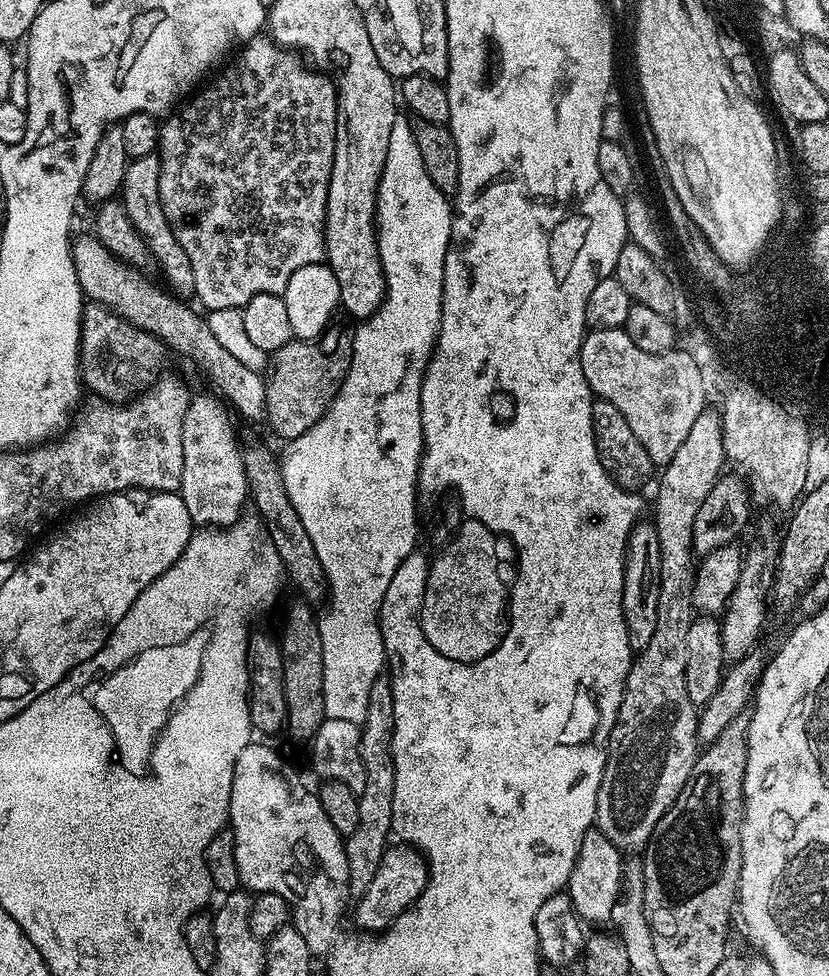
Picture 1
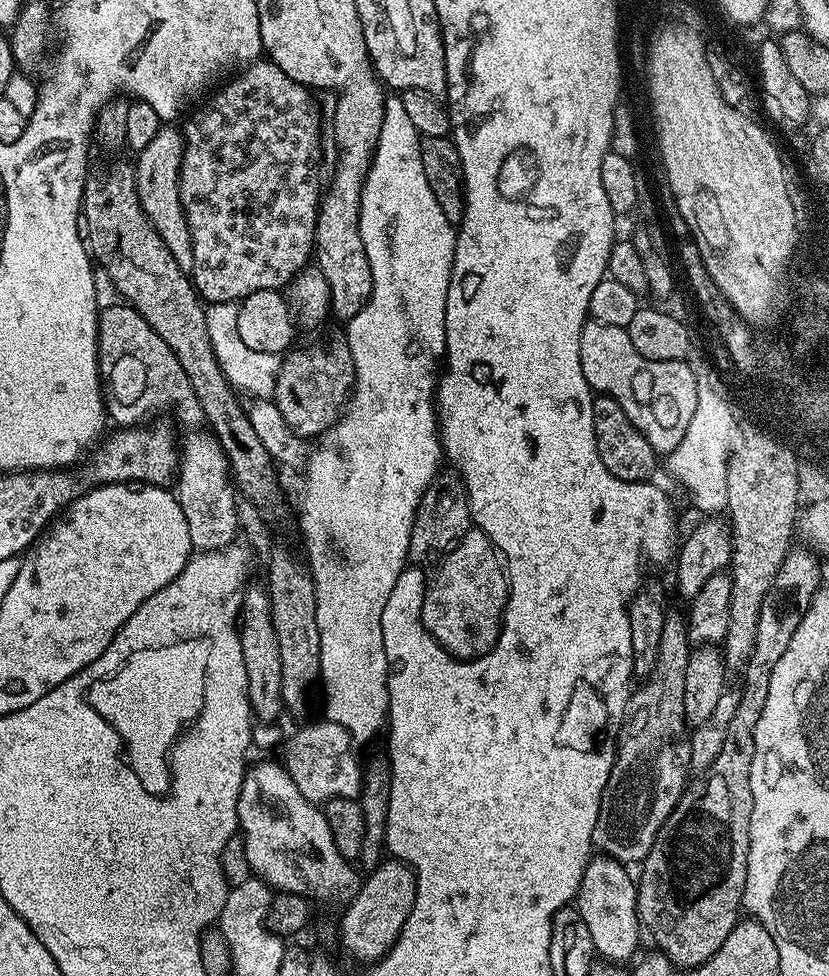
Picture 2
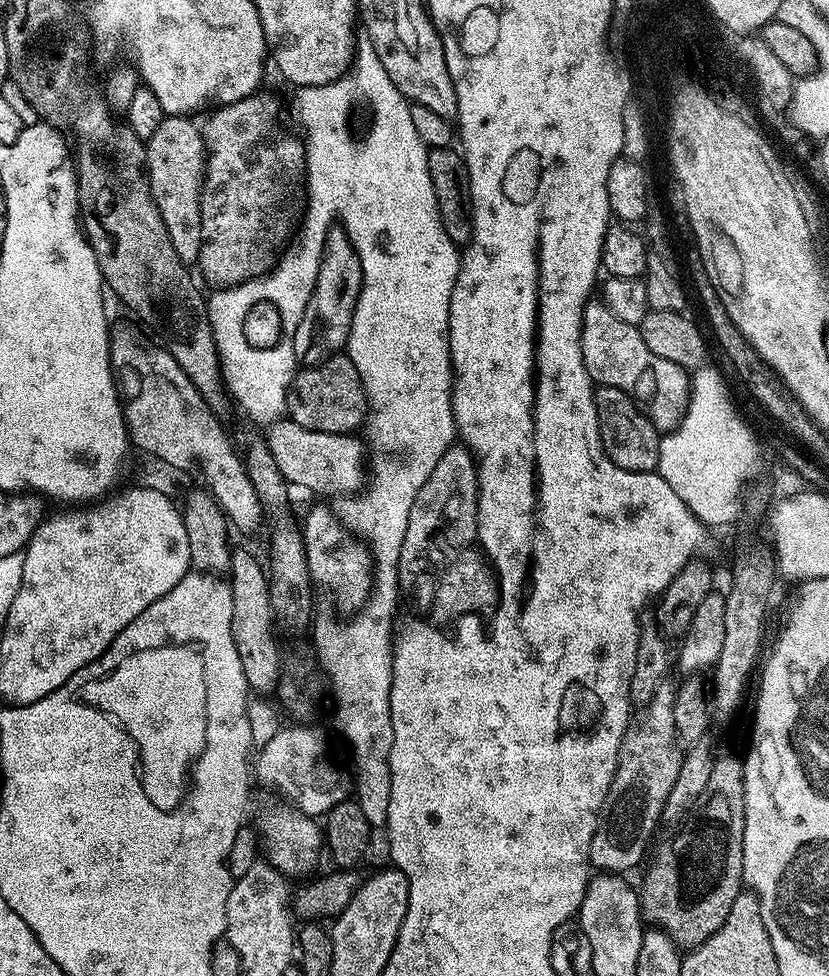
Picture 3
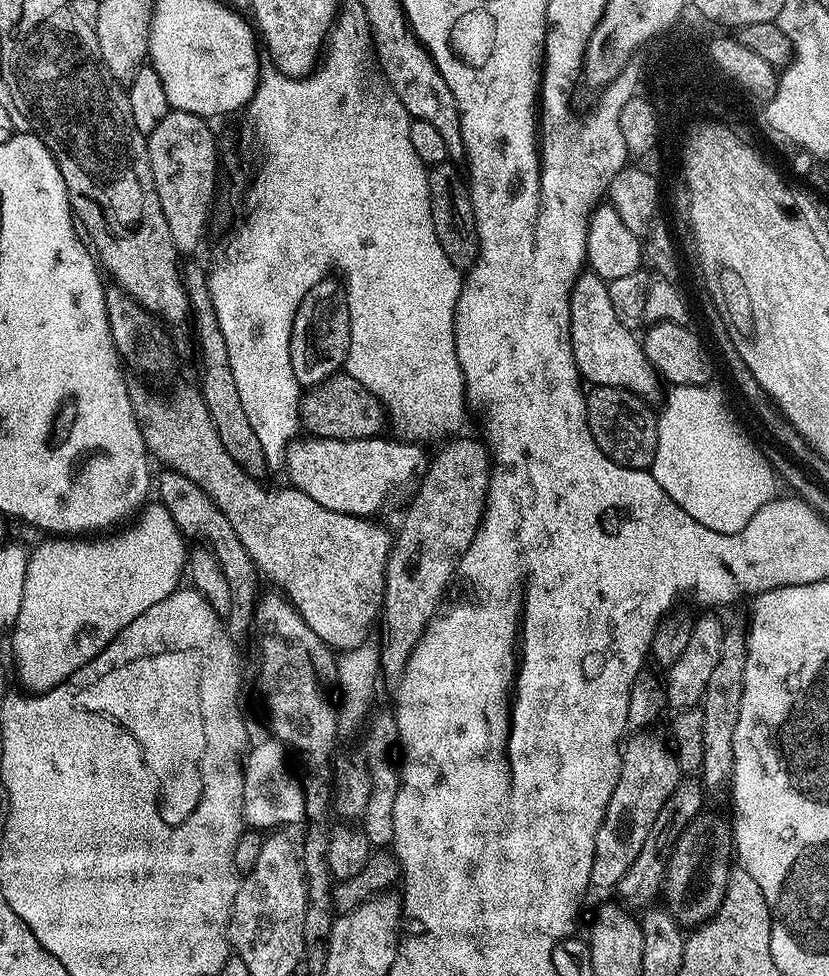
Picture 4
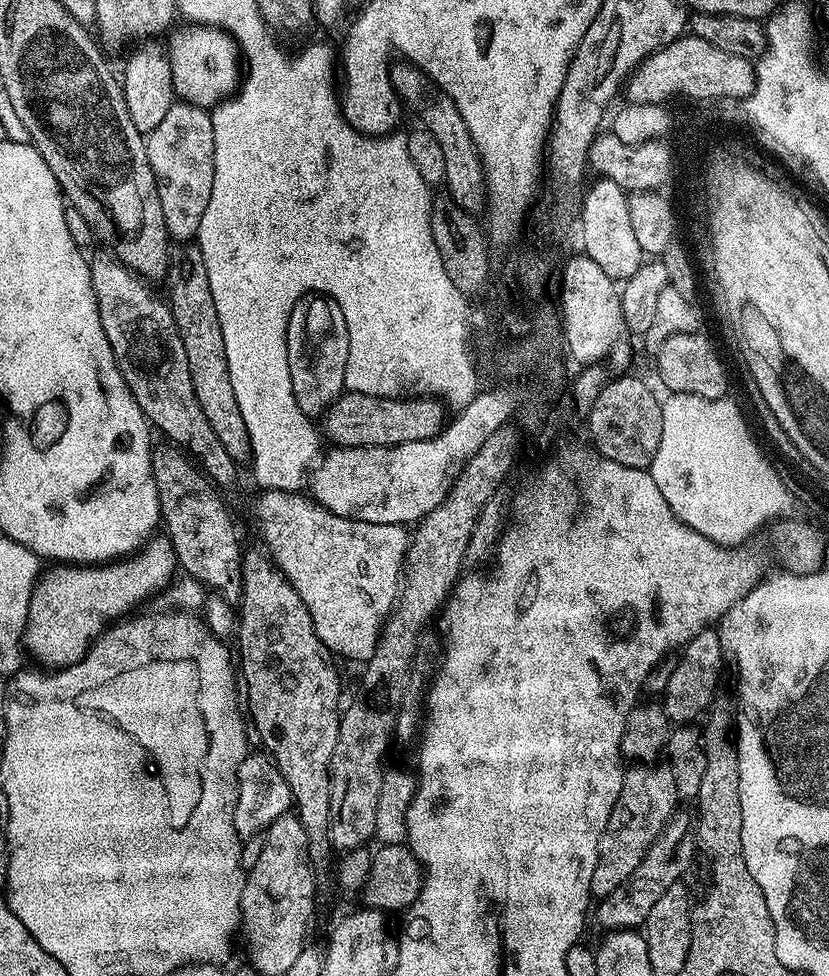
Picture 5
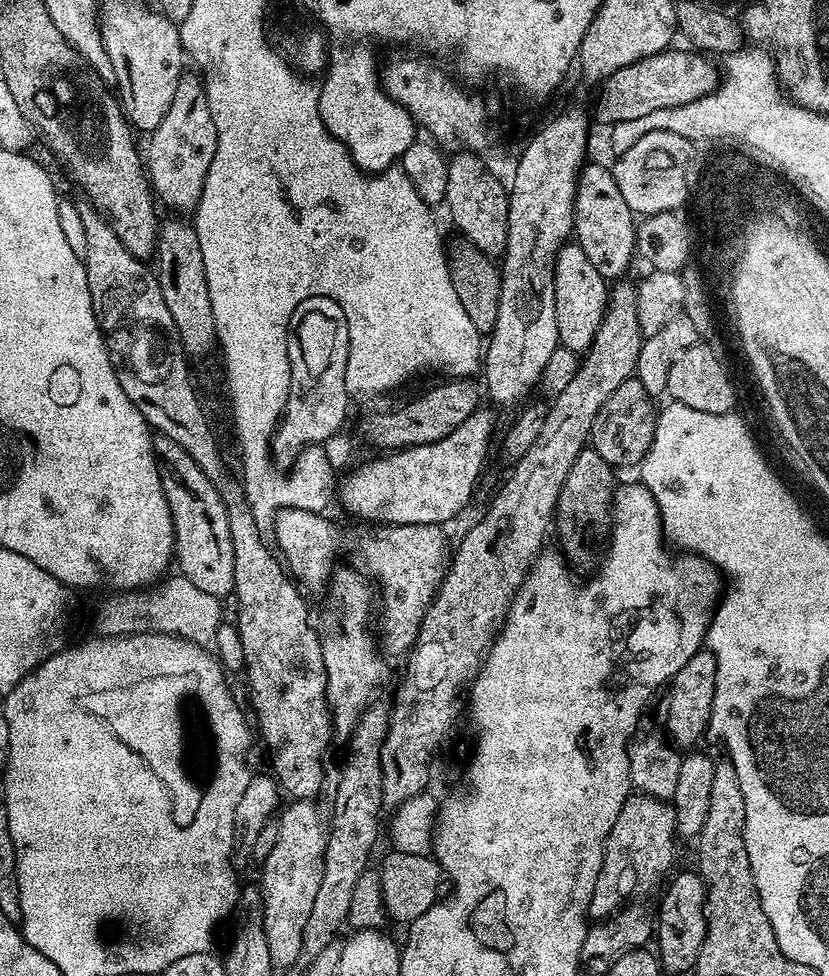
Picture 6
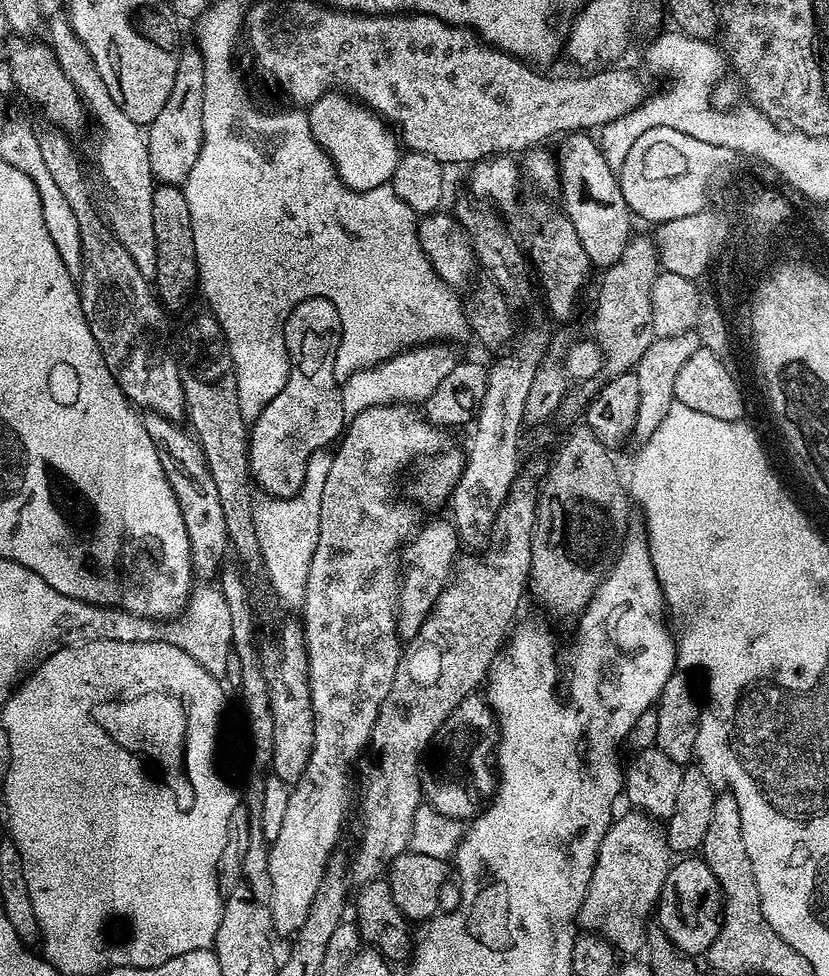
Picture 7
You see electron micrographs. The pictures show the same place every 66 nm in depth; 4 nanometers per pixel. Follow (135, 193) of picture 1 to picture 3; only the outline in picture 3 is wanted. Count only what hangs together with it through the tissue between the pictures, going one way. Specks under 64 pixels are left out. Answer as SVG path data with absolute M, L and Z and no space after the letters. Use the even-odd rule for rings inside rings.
M165 116L162 126L158 126L158 130L154 130L154 134L146 142L144 149L144 162L148 173L148 185L150 186L150 194L154 198L154 202L160 211L162 222L166 224L166 234L170 234L170 242L174 242L174 251L177 252L178 258L186 265L192 266L199 261L200 246L202 244L202 226L200 225L200 185L204 178L204 134L199 123L195 124L195 119L188 116Z

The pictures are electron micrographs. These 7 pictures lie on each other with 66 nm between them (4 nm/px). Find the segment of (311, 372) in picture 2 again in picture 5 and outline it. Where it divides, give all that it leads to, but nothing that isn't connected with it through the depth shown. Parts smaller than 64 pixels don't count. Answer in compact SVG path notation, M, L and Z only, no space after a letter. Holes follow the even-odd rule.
M345 391L323 417L323 435L328 435L336 448L392 447L398 443L434 438L446 425L444 412L445 405L430 396L389 398Z

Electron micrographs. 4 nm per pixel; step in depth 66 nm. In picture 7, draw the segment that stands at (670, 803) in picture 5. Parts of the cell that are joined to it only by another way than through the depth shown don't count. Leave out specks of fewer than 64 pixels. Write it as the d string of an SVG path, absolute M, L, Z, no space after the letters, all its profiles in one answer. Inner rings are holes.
M643 812L617 815L600 843L594 874L580 907L578 924L585 933L607 940L617 953L640 954L646 948L646 925L657 907L674 856L665 829Z

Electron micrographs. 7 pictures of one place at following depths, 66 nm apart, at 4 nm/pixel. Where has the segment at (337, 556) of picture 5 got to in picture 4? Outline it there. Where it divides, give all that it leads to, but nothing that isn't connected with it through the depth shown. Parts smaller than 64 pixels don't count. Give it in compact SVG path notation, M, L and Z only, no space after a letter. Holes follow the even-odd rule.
M133 383L132 409L136 411L136 421L140 423L142 438L153 461L161 460L165 469L186 474L190 482L202 486L208 497L226 514L226 522L234 526L238 542L246 546L246 554L256 564L261 577L269 576L275 587L287 596L302 614L304 621L318 634L318 638L334 650L348 651L364 644L368 631L373 631L380 610L384 606L384 587L388 570L388 555L392 552L393 533L387 532L375 519L351 516L350 513L335 513L314 502L302 490L286 488L263 488L255 476L248 476L222 446L218 430L206 410L206 402L195 391L180 392L173 400L159 400L151 396L140 385Z

